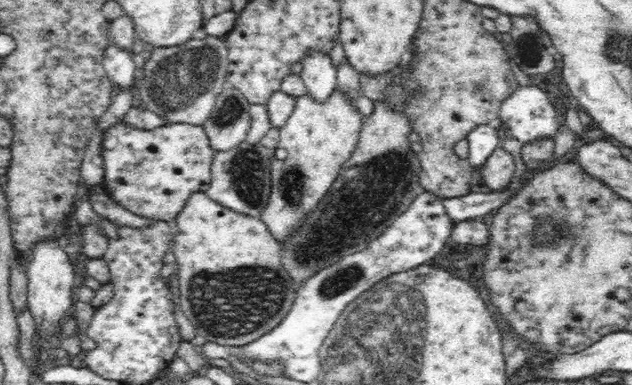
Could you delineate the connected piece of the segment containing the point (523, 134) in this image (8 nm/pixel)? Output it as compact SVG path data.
M520 86L500 103L498 118L520 143L554 139L558 133L556 109L547 92L537 86Z

